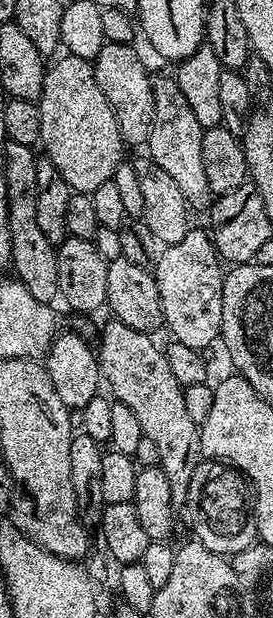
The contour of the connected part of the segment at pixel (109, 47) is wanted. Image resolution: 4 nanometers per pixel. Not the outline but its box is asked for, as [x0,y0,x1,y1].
[93,41,153,147]

